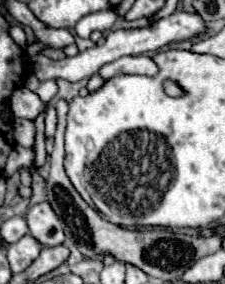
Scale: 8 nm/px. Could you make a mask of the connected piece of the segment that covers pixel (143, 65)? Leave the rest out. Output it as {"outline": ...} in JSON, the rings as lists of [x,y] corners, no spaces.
{"outline":[[[131,55],[131,57],[121,57],[113,63],[107,63],[103,67],[103,73],[99,73],[103,77],[103,81],[121,75],[121,73],[137,73],[137,75],[157,75],[157,65],[151,61],[151,57],[147,55]]]}

